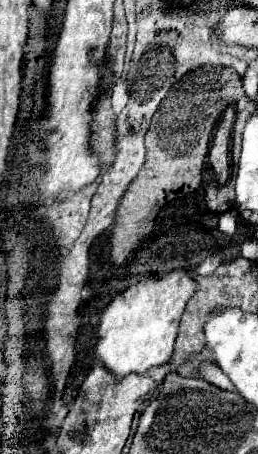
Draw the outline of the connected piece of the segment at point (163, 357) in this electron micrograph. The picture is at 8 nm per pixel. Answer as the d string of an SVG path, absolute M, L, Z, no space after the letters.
M173 270L159 280L143 280L117 294L101 314L95 358L119 380L127 374L145 374L153 366L167 364L173 356L179 318L195 288L197 284L189 272Z

